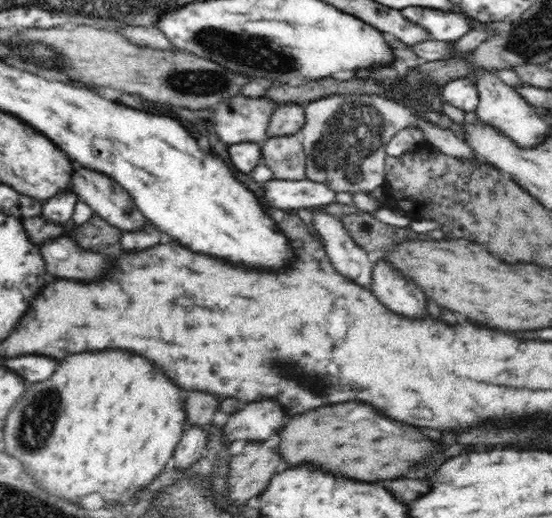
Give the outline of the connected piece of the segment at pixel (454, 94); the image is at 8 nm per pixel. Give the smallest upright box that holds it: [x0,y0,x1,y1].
[434,78,481,114]

